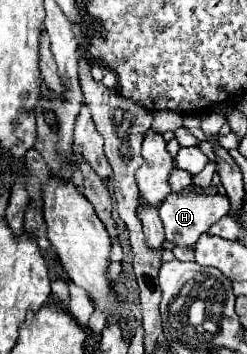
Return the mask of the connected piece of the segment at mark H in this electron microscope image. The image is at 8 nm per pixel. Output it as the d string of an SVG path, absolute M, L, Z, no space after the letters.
M173 193L165 195L163 203L159 205L159 217L163 221L165 237L173 245L195 245L199 235L205 233L213 223L229 213L229 199L223 195L193 195L193 193Z

